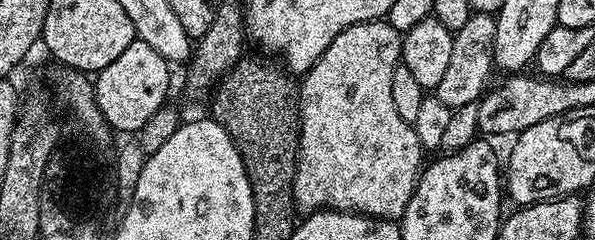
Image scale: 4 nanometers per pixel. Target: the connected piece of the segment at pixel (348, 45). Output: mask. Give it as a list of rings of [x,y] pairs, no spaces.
[[[384,19],[350,25],[330,41],[326,53],[322,53],[303,76],[298,87],[300,148],[292,186],[297,212],[351,211],[357,215],[371,215],[373,219],[396,221],[401,218],[426,163],[426,152],[418,141],[416,130],[402,121],[398,109],[394,109],[392,78],[402,63],[401,42],[401,32],[395,31]]]

